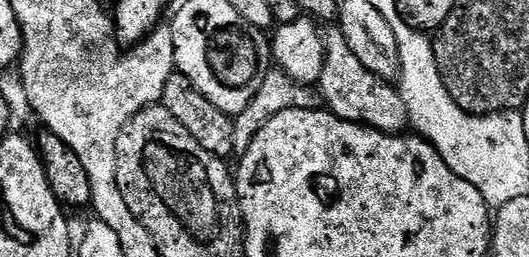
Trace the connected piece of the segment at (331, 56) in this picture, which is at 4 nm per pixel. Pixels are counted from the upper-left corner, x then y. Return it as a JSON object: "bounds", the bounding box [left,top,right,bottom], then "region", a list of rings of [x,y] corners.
{"bounds":[319,28,410,135],"region":[[[333,28],[330,34],[326,33],[323,38],[323,65],[320,67],[319,76],[321,76],[321,90],[320,93],[323,95],[325,93],[325,98],[329,103],[327,103],[328,109],[332,111],[332,113],[336,114],[338,118],[342,118],[343,120],[347,120],[348,122],[355,122],[358,124],[364,124],[366,126],[372,126],[374,130],[379,130],[383,134],[396,134],[400,135],[402,133],[401,130],[404,126],[408,127],[410,125],[409,118],[409,108],[406,102],[406,99],[403,97],[402,91],[398,89],[396,85],[391,84],[388,86],[387,83],[384,82],[384,77],[381,74],[373,74],[371,71],[368,71],[367,68],[363,66],[359,62],[359,57],[355,56],[354,52],[351,52],[351,48],[347,46],[344,42],[344,36],[341,35],[341,32],[337,28]]]}

